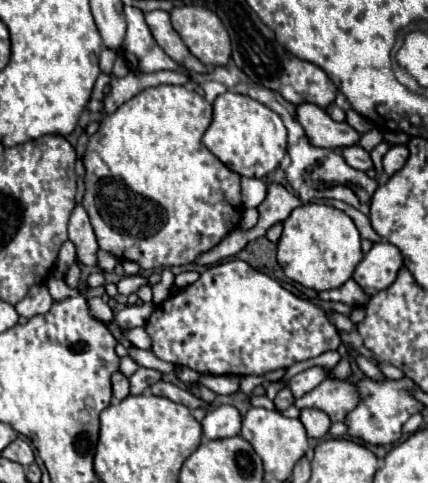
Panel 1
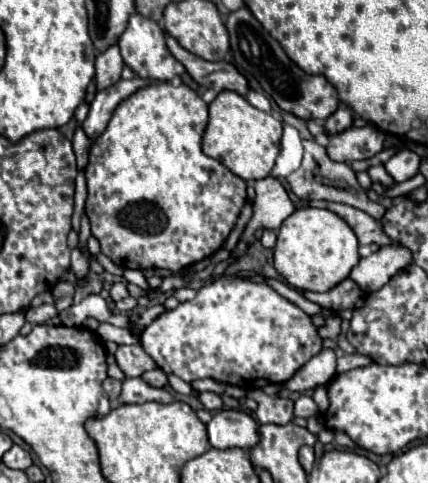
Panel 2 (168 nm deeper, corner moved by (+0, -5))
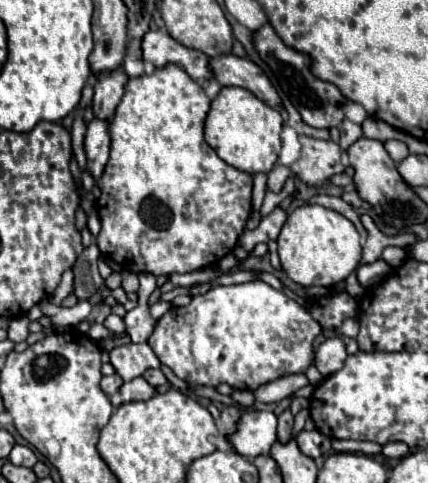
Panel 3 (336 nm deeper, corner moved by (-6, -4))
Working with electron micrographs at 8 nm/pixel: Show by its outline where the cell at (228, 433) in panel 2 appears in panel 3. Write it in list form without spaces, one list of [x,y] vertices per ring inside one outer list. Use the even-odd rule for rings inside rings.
[[[248,408],[240,418],[238,430],[228,440],[238,454],[270,454],[270,448],[276,442],[276,416],[266,410],[258,412]]]

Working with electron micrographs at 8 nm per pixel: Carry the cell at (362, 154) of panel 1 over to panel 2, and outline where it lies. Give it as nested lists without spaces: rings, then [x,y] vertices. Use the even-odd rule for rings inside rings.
[[[384,165],[368,167],[368,175],[370,175],[370,179],[372,179],[372,181],[376,181],[376,183],[380,183],[380,185],[384,185],[384,187],[390,187],[390,185],[394,183],[394,181],[392,181],[392,177],[388,177],[388,175],[386,175]]]

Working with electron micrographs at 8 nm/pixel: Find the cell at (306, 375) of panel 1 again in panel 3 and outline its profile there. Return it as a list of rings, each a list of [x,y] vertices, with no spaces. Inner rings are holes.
[[[338,336],[326,338],[316,350],[316,368],[326,378],[326,376],[330,376],[330,372],[336,372],[338,368],[342,368],[346,356],[348,354],[346,354],[342,338],[338,338]]]

